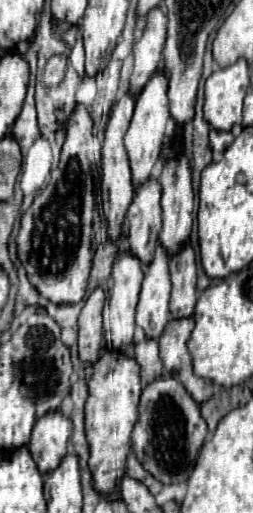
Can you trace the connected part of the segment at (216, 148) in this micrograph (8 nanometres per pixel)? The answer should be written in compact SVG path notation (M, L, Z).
M210 129L210 147L212 147L212 151L214 151L214 161L218 161L218 159L224 155L226 147L228 147L232 141L234 141L234 137L232 137L230 131Z

